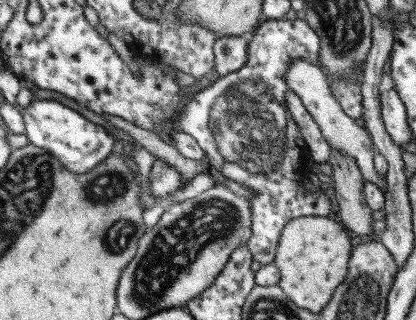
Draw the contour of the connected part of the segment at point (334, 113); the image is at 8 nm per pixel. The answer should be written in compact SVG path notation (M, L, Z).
M302 58L292 61L290 69L288 69L288 86L290 86L290 90L296 92L309 114L320 125L322 133L324 133L324 137L326 137L326 141L330 143L330 146L336 147L336 150L342 149L344 153L352 155L363 172L366 182L378 185L386 193L388 181L376 169L376 150L374 150L374 140L372 140L370 132L367 132L366 128L358 126L354 122L354 118L344 112L342 104L337 100L336 95L332 94L332 87L330 87L326 73L322 71L322 67Z

